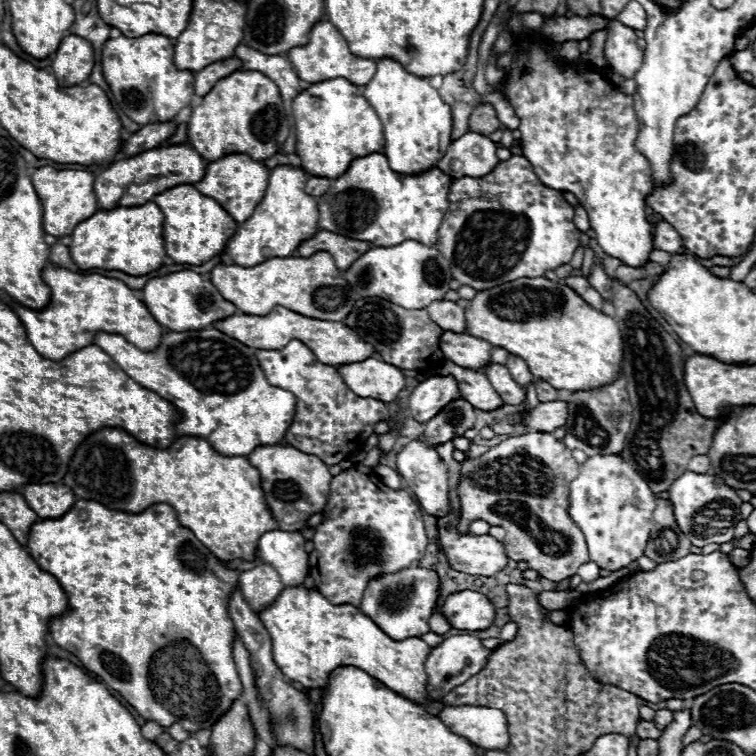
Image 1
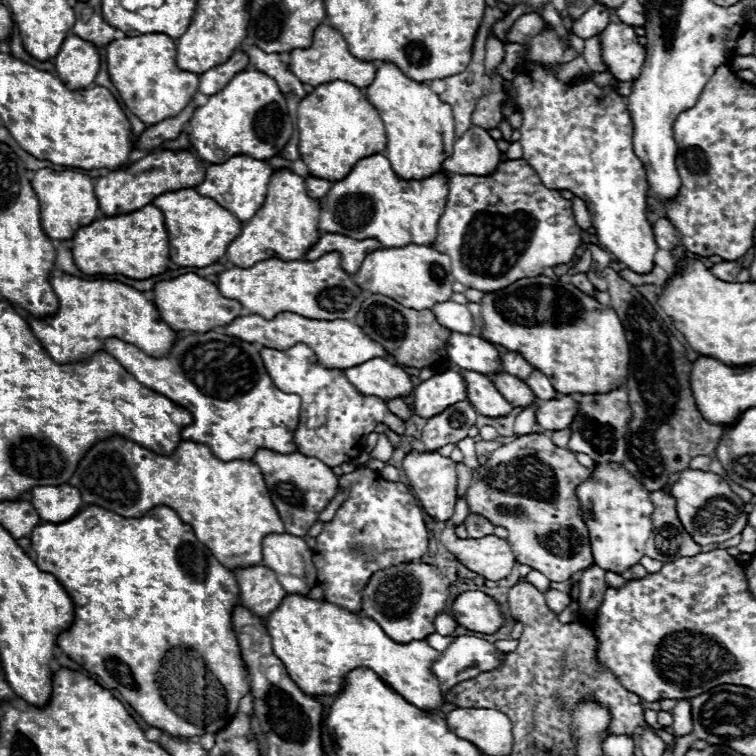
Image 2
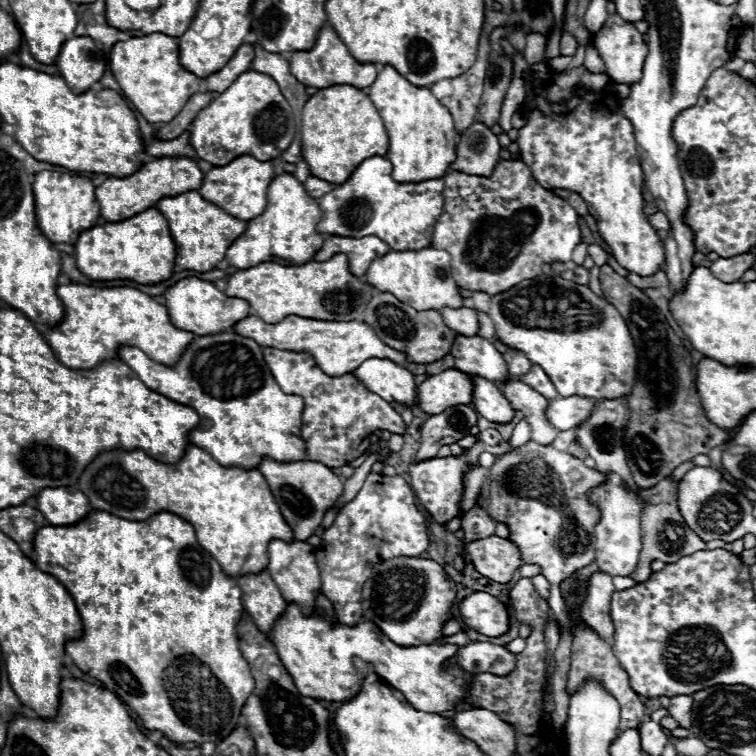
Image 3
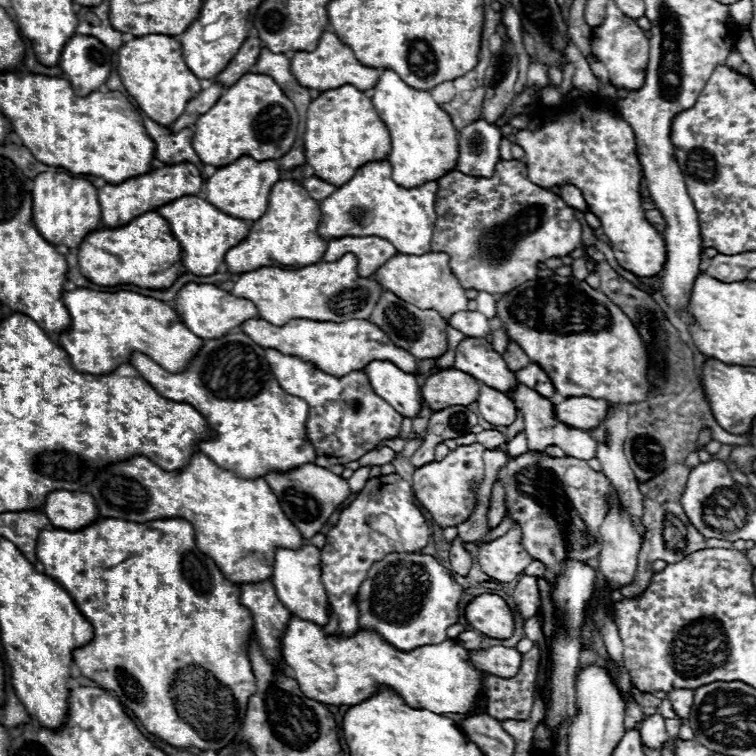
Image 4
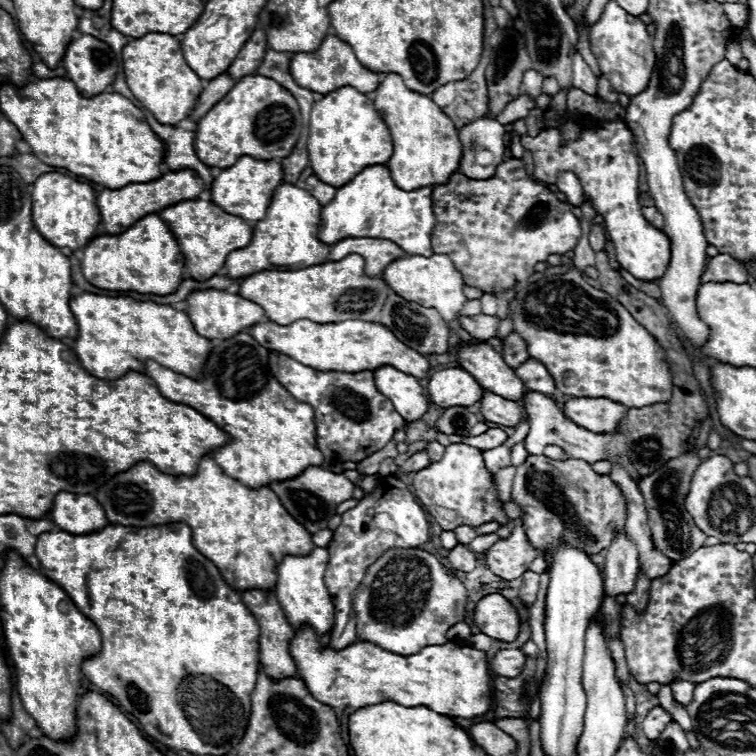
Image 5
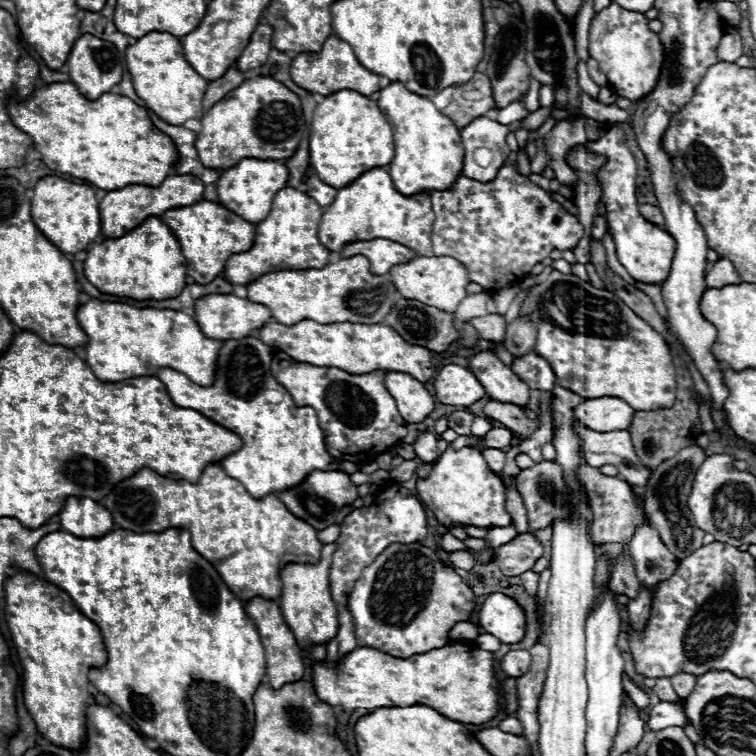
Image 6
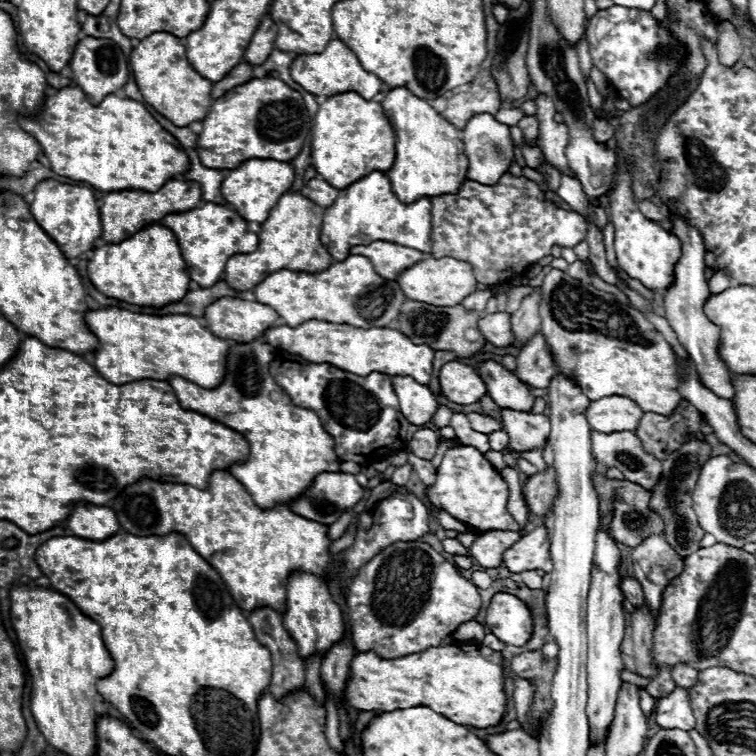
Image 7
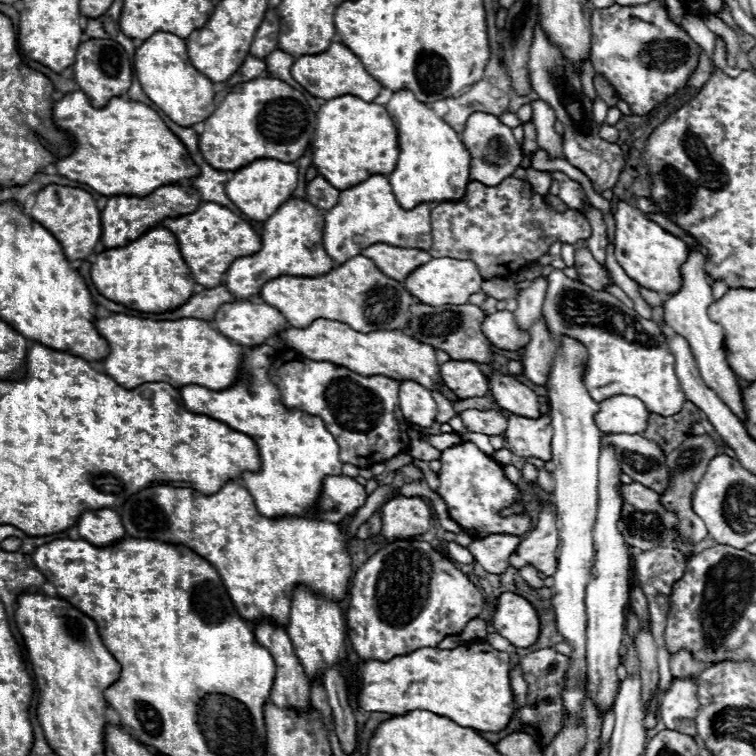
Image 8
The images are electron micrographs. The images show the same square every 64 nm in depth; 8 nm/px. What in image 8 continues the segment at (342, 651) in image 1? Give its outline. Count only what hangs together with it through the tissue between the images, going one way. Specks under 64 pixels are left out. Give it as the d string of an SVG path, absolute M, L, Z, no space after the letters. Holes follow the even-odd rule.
M470 642L454 650L422 648L390 662L360 664L360 694L356 702L366 712L406 714L410 710L428 710L480 732L504 730L514 710L514 692L510 686L510 654L494 650L488 642Z

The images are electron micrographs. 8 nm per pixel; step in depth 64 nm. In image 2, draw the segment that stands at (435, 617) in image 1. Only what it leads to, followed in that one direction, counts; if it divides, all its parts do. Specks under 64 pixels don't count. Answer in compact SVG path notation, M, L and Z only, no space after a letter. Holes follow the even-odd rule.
M440 614L440 616L436 616L434 626L436 626L436 632L438 632L438 634L450 636L450 634L454 634L454 630L458 628L458 622L456 622L450 614Z

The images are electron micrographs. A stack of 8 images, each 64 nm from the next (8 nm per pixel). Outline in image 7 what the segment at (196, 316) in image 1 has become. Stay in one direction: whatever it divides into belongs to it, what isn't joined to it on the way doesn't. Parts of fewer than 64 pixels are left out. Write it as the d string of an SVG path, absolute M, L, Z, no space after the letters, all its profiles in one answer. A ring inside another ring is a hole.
M220 298L212 306L206 308L204 322L212 334L224 338L224 340L236 340L236 342L254 342L264 336L264 332L270 326L276 326L280 316L266 304L260 302L248 302L240 298Z

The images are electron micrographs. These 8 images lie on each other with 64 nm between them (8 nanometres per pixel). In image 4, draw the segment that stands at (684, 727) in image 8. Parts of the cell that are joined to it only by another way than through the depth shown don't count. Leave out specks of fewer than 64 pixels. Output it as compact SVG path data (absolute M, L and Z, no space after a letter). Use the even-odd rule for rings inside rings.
M658 712L646 716L646 720L640 722L638 730L640 730L642 742L648 748L660 748L668 740L668 734L666 734L666 718L662 714L658 714Z

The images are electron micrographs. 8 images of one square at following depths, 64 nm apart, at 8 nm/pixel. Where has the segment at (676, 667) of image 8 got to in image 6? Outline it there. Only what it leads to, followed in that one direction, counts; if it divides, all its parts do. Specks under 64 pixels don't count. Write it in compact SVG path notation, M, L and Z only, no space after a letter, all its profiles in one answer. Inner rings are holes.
M688 672L674 674L670 680L672 680L672 686L680 698L688 698L688 694L694 690L694 684L696 684L696 676L688 674Z

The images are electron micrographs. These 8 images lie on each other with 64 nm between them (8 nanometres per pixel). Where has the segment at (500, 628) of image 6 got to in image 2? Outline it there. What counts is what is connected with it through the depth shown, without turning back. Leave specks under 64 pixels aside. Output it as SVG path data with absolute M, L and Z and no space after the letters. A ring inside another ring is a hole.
M480 590L460 594L452 604L452 612L460 626L474 632L494 634L504 626L504 616L498 602Z

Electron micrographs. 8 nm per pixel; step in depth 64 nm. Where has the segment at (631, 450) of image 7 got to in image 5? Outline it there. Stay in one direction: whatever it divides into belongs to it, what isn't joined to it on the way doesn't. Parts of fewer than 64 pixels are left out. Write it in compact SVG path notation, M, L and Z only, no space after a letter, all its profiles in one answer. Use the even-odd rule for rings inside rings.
M526 392L524 396L524 406L526 406L526 414L528 414L528 420L530 420L530 432L524 440L524 448L530 452L530 454L542 454L544 446L546 444L558 444L566 450L566 454L570 454L572 458L580 458L580 460L586 460L588 464L594 464L598 460L612 460L612 462L618 462L620 466L624 466L628 470L628 474L640 482L640 474L638 470L632 466L630 458L628 458L628 444L626 444L626 434L596 434L596 432L590 432L578 424L574 424L572 420L564 418L560 406L548 398L546 394L540 394L540 392Z

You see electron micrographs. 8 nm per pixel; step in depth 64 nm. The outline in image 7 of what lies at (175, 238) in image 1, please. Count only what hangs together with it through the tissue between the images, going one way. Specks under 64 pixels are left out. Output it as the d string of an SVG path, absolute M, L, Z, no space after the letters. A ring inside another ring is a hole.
M204 202L202 206L188 212L168 214L162 218L162 224L174 232L188 268L194 268L188 270L188 274L202 288L210 288L222 278L228 258L236 254L250 254L258 248L258 234L248 228L248 222L234 210L214 202Z

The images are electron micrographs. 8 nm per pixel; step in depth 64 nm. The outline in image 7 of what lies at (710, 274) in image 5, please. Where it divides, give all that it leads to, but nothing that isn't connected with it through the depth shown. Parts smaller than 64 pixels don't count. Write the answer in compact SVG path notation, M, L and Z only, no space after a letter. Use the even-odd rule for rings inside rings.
M720 270L720 272L714 272L712 274L712 278L708 280L708 288L710 288L710 292L712 294L720 294L720 292L724 292L726 288L730 288L732 286L732 280L726 276L726 272L724 270Z

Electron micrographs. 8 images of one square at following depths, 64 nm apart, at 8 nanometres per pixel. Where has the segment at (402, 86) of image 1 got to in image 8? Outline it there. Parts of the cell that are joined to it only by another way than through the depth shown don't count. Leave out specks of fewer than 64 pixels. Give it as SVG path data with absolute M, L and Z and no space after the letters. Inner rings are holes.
M410 90L394 92L392 100L386 104L398 128L398 164L392 174L388 174L392 192L404 210L412 210L422 202L450 202L460 200L466 194L470 182L470 154L454 132L442 118L434 114L426 104L416 100Z

